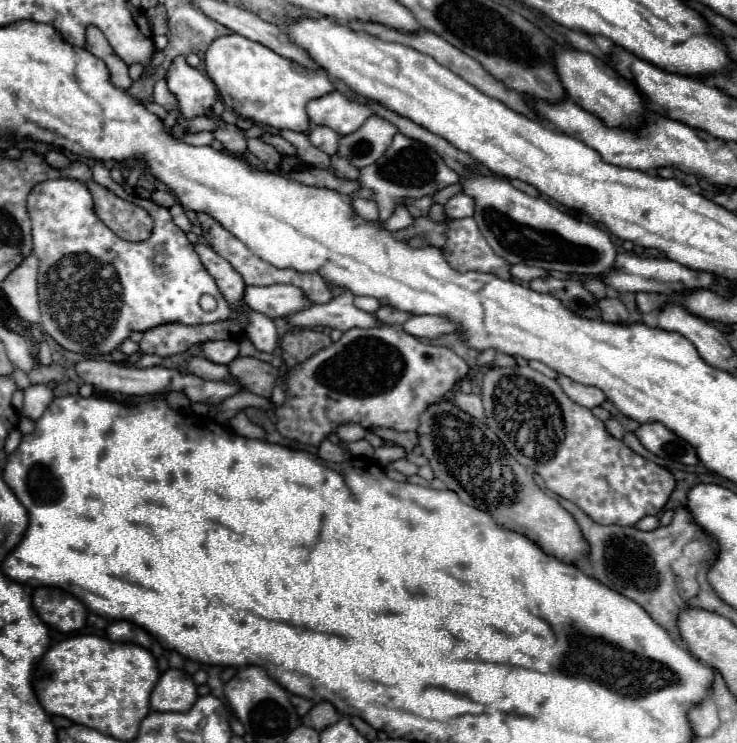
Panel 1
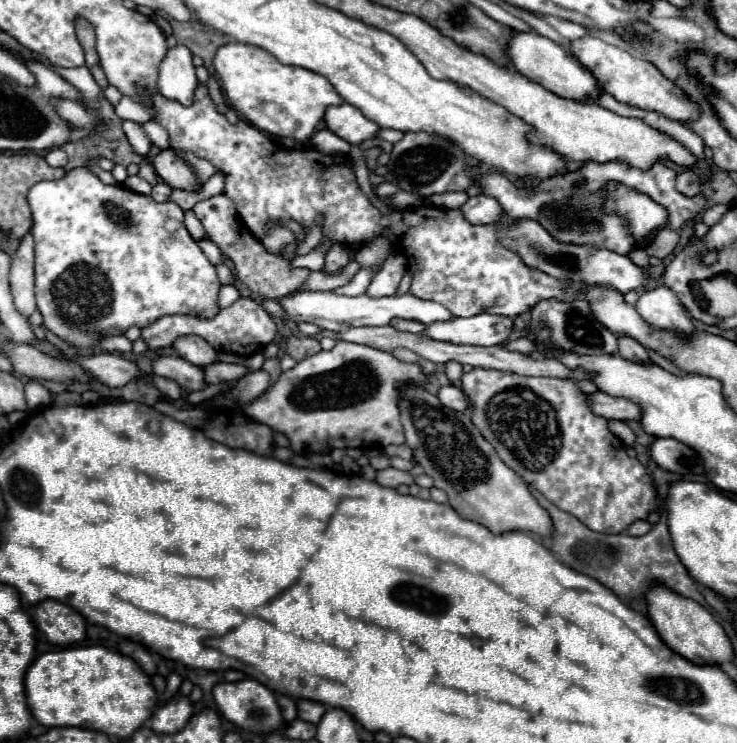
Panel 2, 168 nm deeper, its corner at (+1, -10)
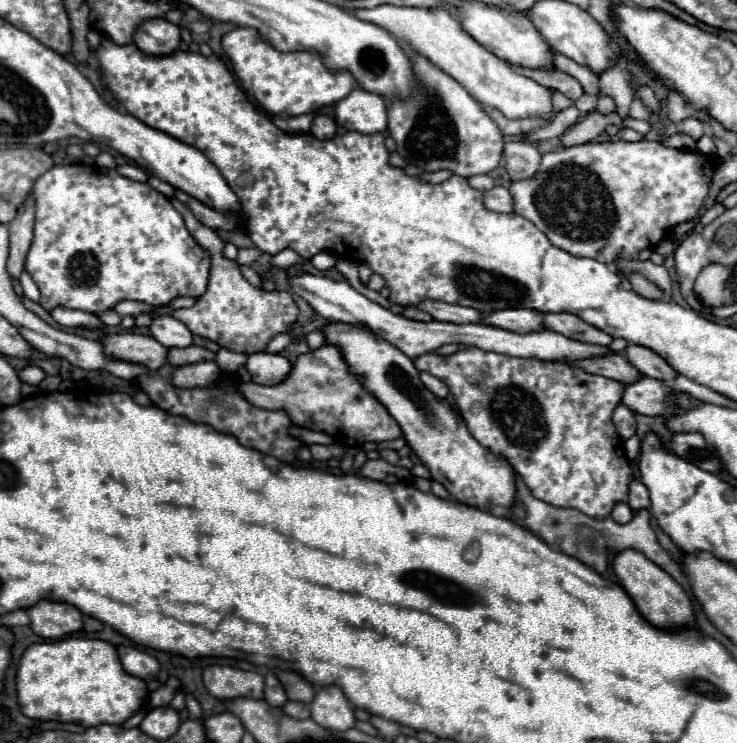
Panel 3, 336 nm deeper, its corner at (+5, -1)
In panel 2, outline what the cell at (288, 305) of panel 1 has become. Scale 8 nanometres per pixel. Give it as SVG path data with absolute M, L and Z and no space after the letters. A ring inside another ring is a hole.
M303 291L303 293L295 293L291 297L283 297L279 299L279 303L283 305L283 309L287 311L291 321L309 321L315 323L321 329L327 331L345 331L349 327L363 327L363 325L389 325L389 321L393 317L399 319L413 319L413 321L421 321L425 325L435 323L435 321L449 321L453 319L451 311L445 309L443 305L435 303L435 301L425 301L419 299L411 293L407 295L391 295L391 297L381 297L381 299L373 299L369 295L357 295L357 297L347 297L347 295L337 295L333 291Z

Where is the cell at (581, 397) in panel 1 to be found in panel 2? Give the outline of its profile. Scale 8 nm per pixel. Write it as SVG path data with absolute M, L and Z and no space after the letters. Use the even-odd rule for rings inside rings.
M593 393L589 395L591 411L605 417L605 419L621 419L621 421L639 421L641 407L625 397L613 397L607 393Z

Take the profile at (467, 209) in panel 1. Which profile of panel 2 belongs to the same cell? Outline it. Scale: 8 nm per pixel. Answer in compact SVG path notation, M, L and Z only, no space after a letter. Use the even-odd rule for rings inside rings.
M477 195L471 197L461 211L465 213L465 219L473 225L485 225L485 223L497 223L497 215L501 215L501 205L497 203L497 199L489 197L489 195Z

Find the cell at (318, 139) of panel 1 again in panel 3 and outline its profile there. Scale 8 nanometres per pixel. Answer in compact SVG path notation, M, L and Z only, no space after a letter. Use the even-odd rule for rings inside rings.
M315 116L313 118L313 124L311 124L311 134L315 138L321 138L321 140L329 140L333 138L337 132L337 126L335 126L335 120L331 116Z

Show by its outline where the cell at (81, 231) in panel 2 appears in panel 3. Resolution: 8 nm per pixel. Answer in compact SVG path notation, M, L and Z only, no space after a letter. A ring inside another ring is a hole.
M61 164L47 170L33 184L35 200L35 238L31 242L25 270L39 286L39 304L51 312L57 306L101 314L115 308L121 300L145 304L169 304L179 296L199 298L207 290L211 256L189 234L183 216L171 206L169 198L145 182L121 176L117 170L95 164Z

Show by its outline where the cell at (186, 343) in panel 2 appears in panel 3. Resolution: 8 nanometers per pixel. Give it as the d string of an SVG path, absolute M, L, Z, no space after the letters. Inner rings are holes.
M157 316L153 318L149 330L153 338L167 348L187 348L193 344L191 330L183 322L177 322L175 318Z

